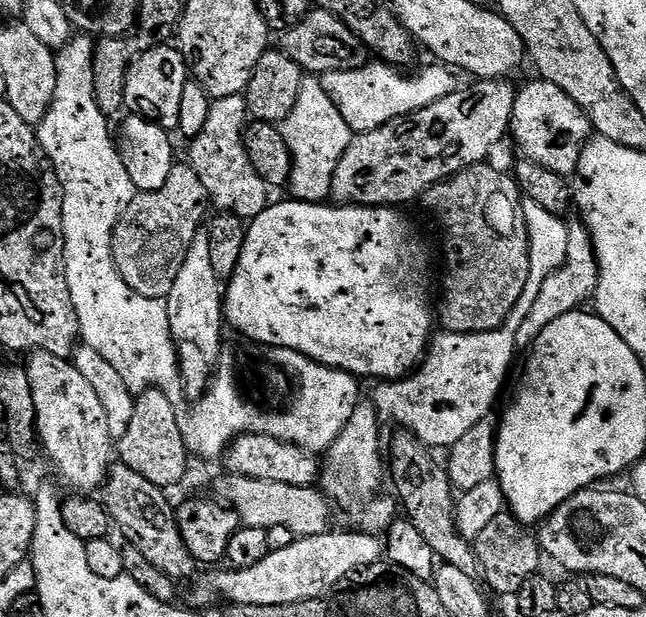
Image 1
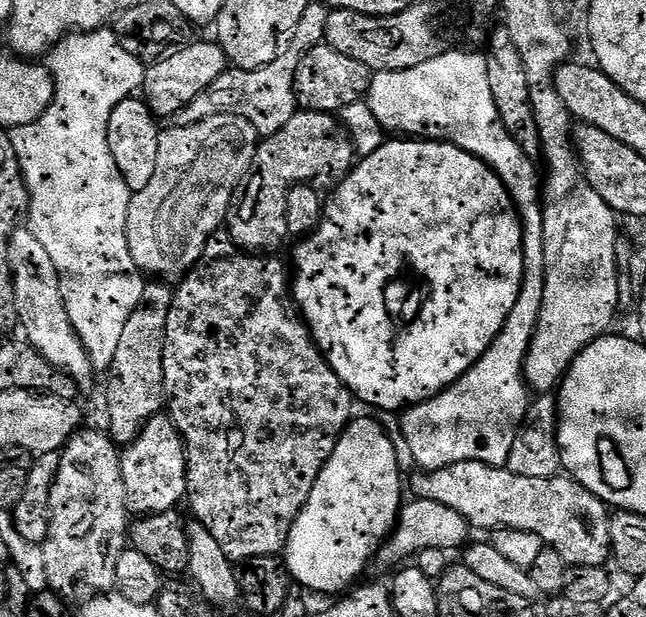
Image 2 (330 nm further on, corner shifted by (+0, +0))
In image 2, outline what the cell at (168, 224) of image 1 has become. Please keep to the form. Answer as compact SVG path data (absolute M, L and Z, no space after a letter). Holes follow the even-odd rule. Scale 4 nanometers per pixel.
M211 116L190 126L177 128L168 126L161 131L158 138L158 162L154 166L154 178L150 178L150 182L146 182L142 190L134 193L124 227L130 258L141 273L164 282L176 282L187 276L205 259L204 247L219 228L221 231L228 215L232 193L236 190L238 177L242 172L239 127L241 128L241 125L237 117Z

